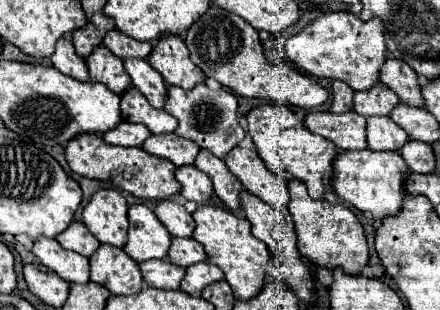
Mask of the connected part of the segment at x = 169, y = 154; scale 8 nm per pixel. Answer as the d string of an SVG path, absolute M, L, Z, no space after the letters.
M175 133L151 135L149 139L145 139L145 143L141 145L141 149L145 149L151 155L159 155L159 157L169 159L177 167L179 165L193 165L195 155L199 151L197 143L193 143L189 139L181 139Z

